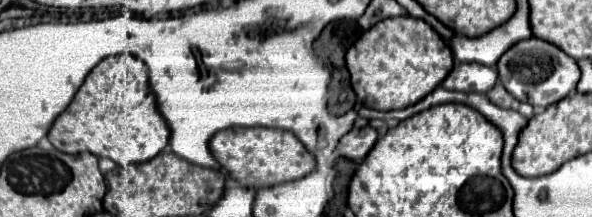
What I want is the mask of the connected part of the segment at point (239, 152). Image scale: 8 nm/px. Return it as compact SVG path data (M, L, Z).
M232 127L218 131L210 141L210 151L216 161L236 179L242 187L270 187L282 181L306 177L316 169L314 155L288 131L268 127Z

